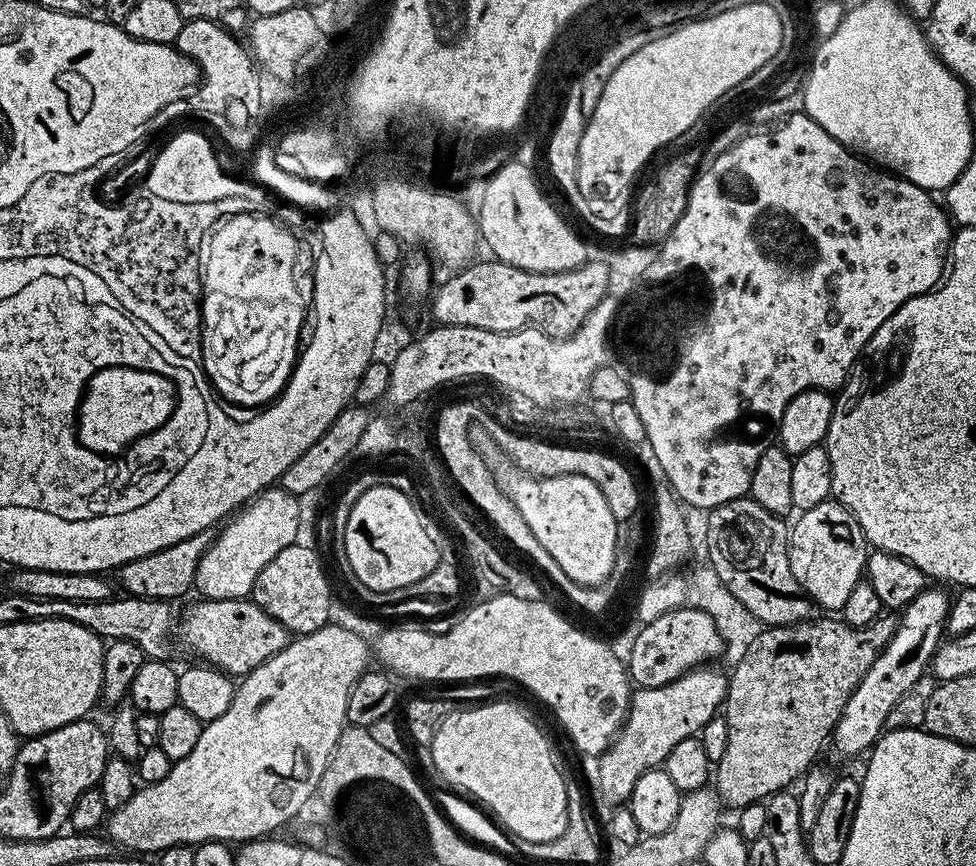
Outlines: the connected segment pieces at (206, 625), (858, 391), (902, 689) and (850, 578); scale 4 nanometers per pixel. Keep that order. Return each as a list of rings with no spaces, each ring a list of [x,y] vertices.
[[[197,599],[197,604],[192,604],[178,616],[178,623],[174,629],[175,635],[193,652],[196,656],[201,656],[205,665],[219,668],[221,672],[232,678],[243,678],[248,673],[253,672],[262,662],[274,658],[290,642],[290,633],[282,622],[270,618],[266,610],[262,610],[252,599],[243,600],[205,600]]]
[[[893,316],[886,318],[886,322],[882,322],[882,326],[878,326],[878,330],[866,342],[852,365],[843,388],[839,389],[832,405],[830,424],[844,420],[844,416],[852,416],[852,412],[856,412],[856,408],[860,408],[864,400],[872,400],[872,396],[888,392],[888,388],[892,388],[892,384],[896,384],[896,380],[904,376],[904,368],[908,368],[908,360],[912,360],[912,344],[916,344],[916,324],[912,324],[912,320],[908,320],[908,324],[896,324]]]
[[[925,587],[924,591],[919,592],[899,613],[896,629],[890,638],[890,642],[886,642],[886,646],[878,654],[878,658],[874,658],[874,666],[870,666],[870,670],[866,670],[866,674],[858,682],[854,694],[850,694],[850,698],[842,710],[842,714],[838,718],[835,728],[832,729],[830,744],[831,747],[836,747],[838,755],[856,756],[859,752],[861,754],[867,753],[885,731],[890,710],[894,710],[894,706],[900,701],[902,694],[906,694],[906,690],[913,688],[929,671],[932,655],[940,647],[942,637],[946,632],[948,609],[950,607],[950,596],[947,596],[940,588],[943,587]]]
[[[829,498],[814,510],[806,510],[795,517],[796,525],[791,525],[788,533],[788,557],[790,558],[790,570],[794,570],[794,578],[798,578],[798,586],[812,601],[813,605],[829,608],[829,613],[839,613],[846,606],[846,598],[850,598],[850,593],[854,586],[865,575],[866,565],[868,563],[868,553],[870,545],[868,539],[864,537],[862,526],[841,504]]]

